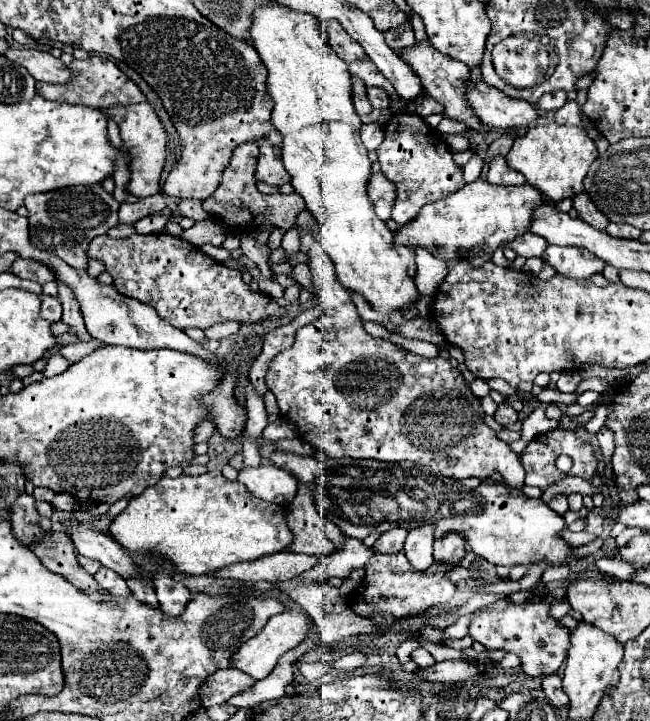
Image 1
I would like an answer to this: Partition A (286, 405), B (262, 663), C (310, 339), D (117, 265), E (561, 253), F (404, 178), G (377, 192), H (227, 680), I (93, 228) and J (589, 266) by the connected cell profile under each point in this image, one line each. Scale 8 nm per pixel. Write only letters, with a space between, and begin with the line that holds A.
A C
B
D
E J
F
G
H
I

